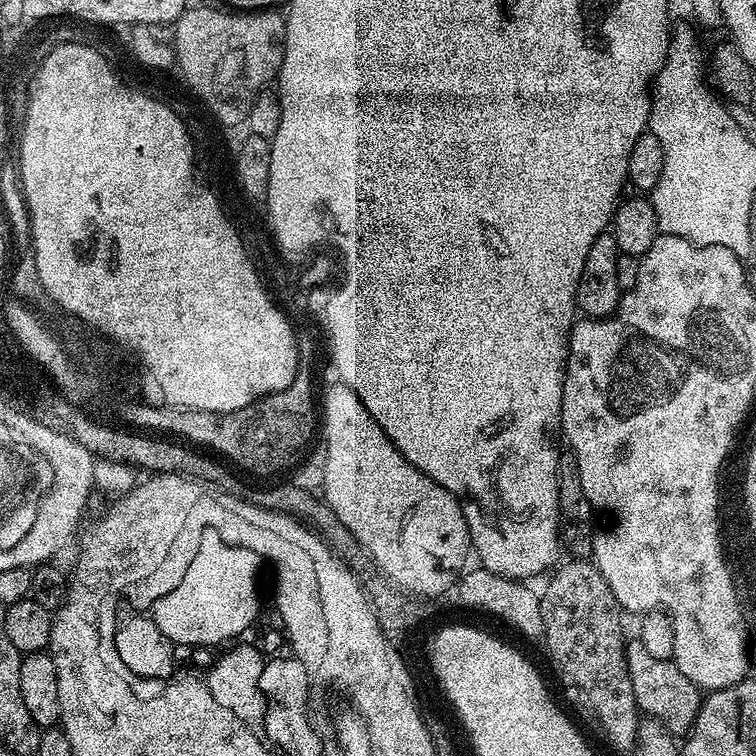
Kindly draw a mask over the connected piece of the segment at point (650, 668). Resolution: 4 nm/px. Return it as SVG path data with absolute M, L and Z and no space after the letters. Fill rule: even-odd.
M629 643L626 651L628 654L628 673L630 674L630 682L634 686L637 709L645 717L655 718L660 721L673 734L687 733L691 729L692 723L695 722L697 714L700 713L702 703L701 689L697 688L694 682L690 682L690 678L686 678L686 674L682 674L682 670L678 670L675 663L665 662L646 654L646 650L640 643Z

